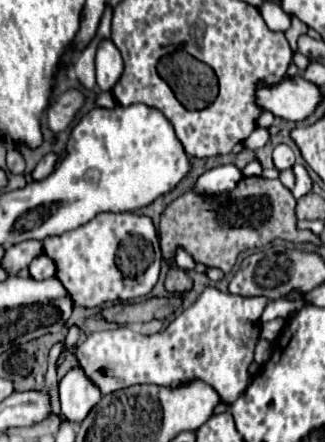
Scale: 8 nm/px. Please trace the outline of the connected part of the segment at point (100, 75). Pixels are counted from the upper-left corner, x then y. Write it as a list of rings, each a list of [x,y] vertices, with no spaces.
[[[111,41],[101,43],[99,51],[97,51],[95,65],[97,65],[97,85],[99,85],[99,89],[111,91],[115,87],[115,83],[119,81],[123,67],[125,67],[119,49]]]

